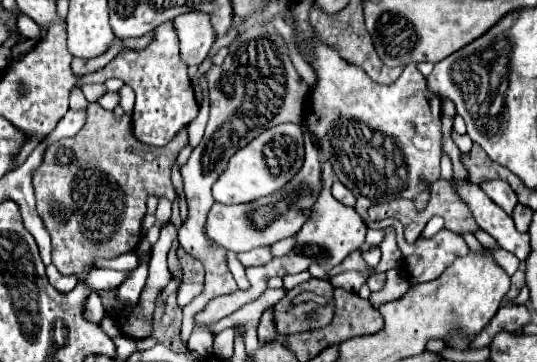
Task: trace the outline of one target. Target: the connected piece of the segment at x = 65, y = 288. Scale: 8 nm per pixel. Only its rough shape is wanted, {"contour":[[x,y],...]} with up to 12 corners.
{"contour":[[50,264],[46,268],[48,282],[58,292],[70,292],[76,286],[74,276],[62,276]]}

